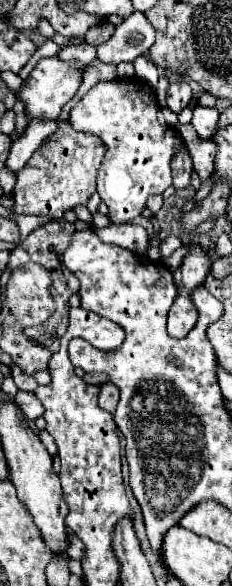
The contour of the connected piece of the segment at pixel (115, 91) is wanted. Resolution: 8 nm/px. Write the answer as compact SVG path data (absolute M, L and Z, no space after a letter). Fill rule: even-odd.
M110 80L98 82L82 100L70 110L68 120L74 130L98 136L106 147L106 154L98 170L98 194L110 208L110 220L116 224L130 222L140 216L150 196L162 194L170 182L170 162L184 144L178 130L162 126L156 118L158 102L154 90L142 80Z

